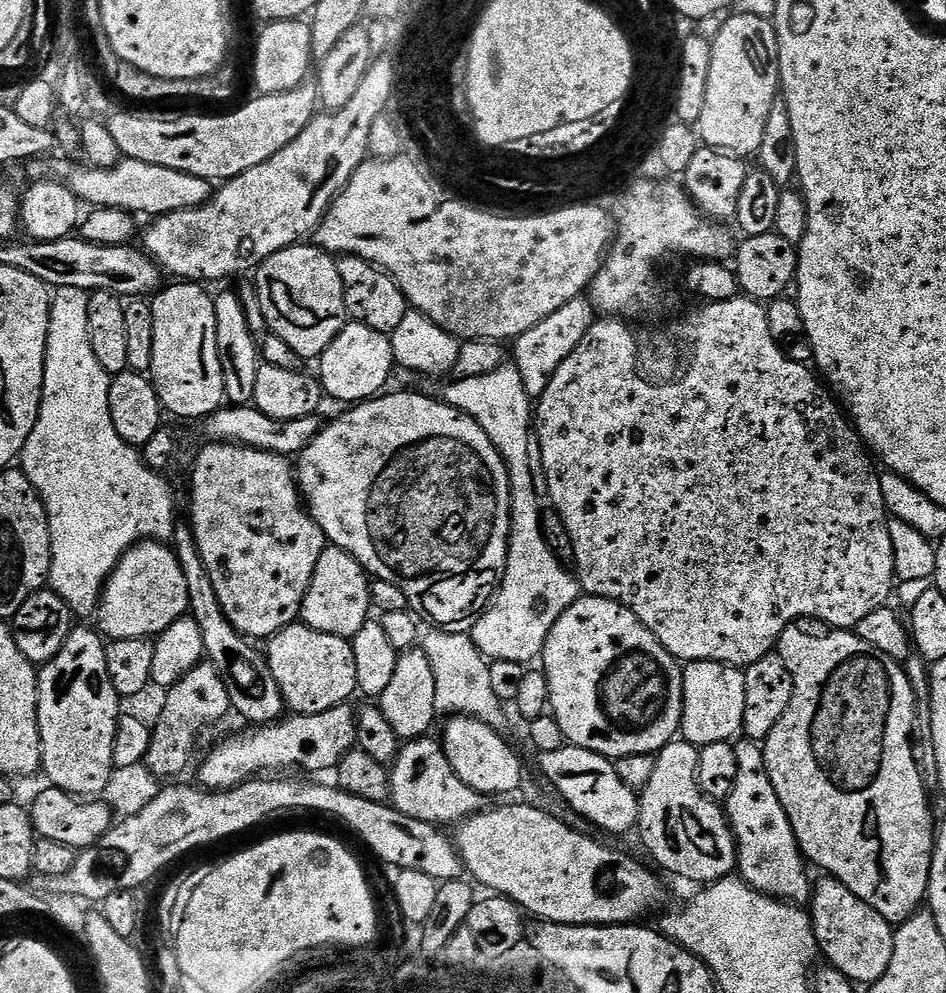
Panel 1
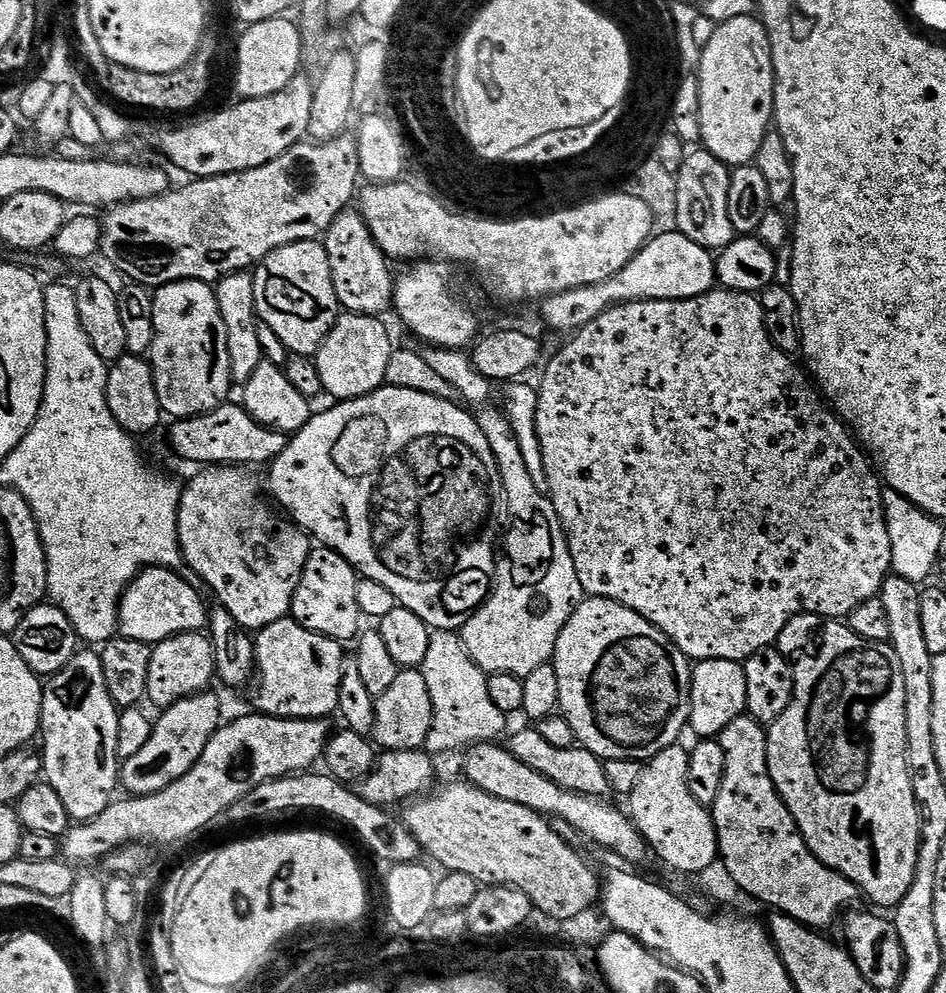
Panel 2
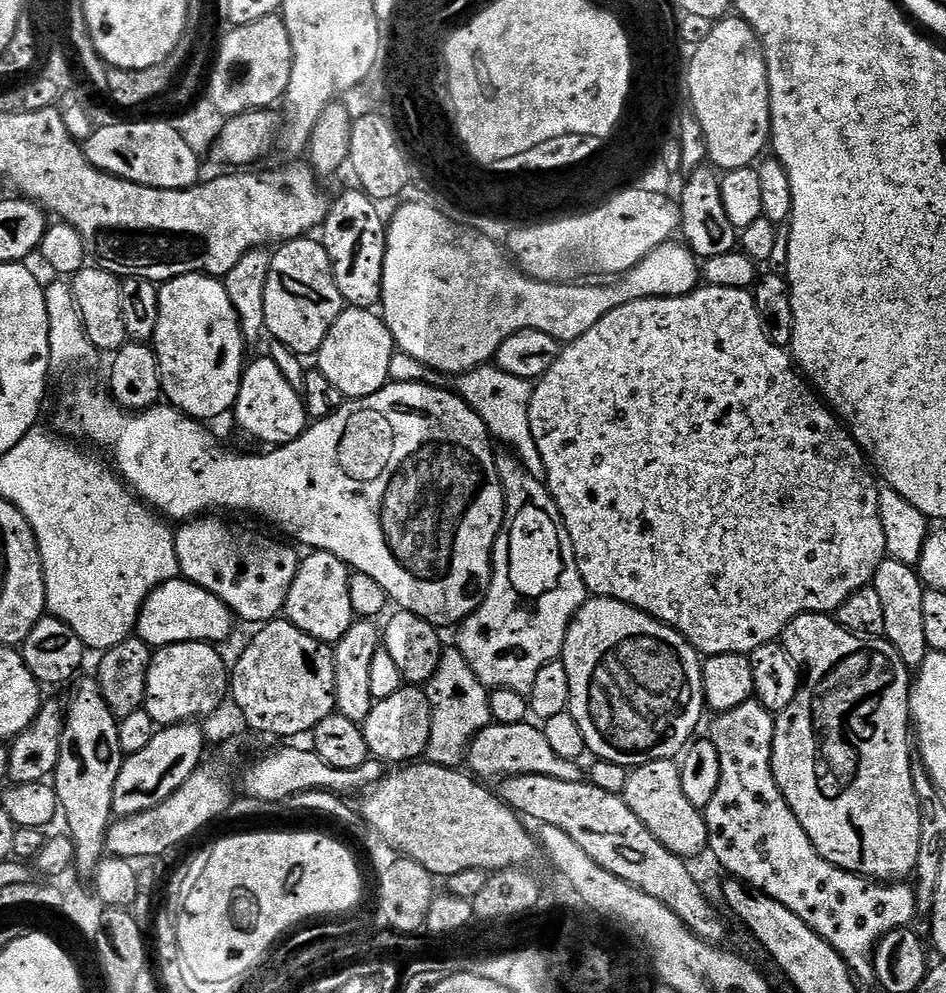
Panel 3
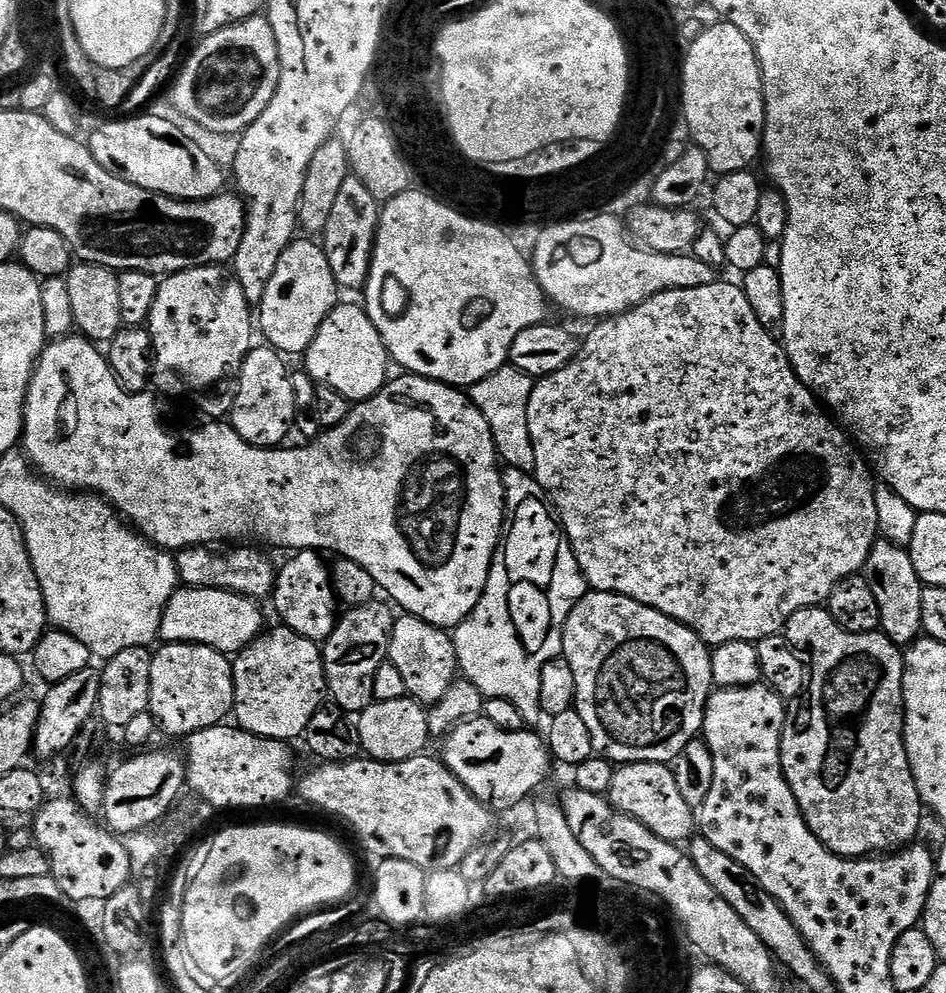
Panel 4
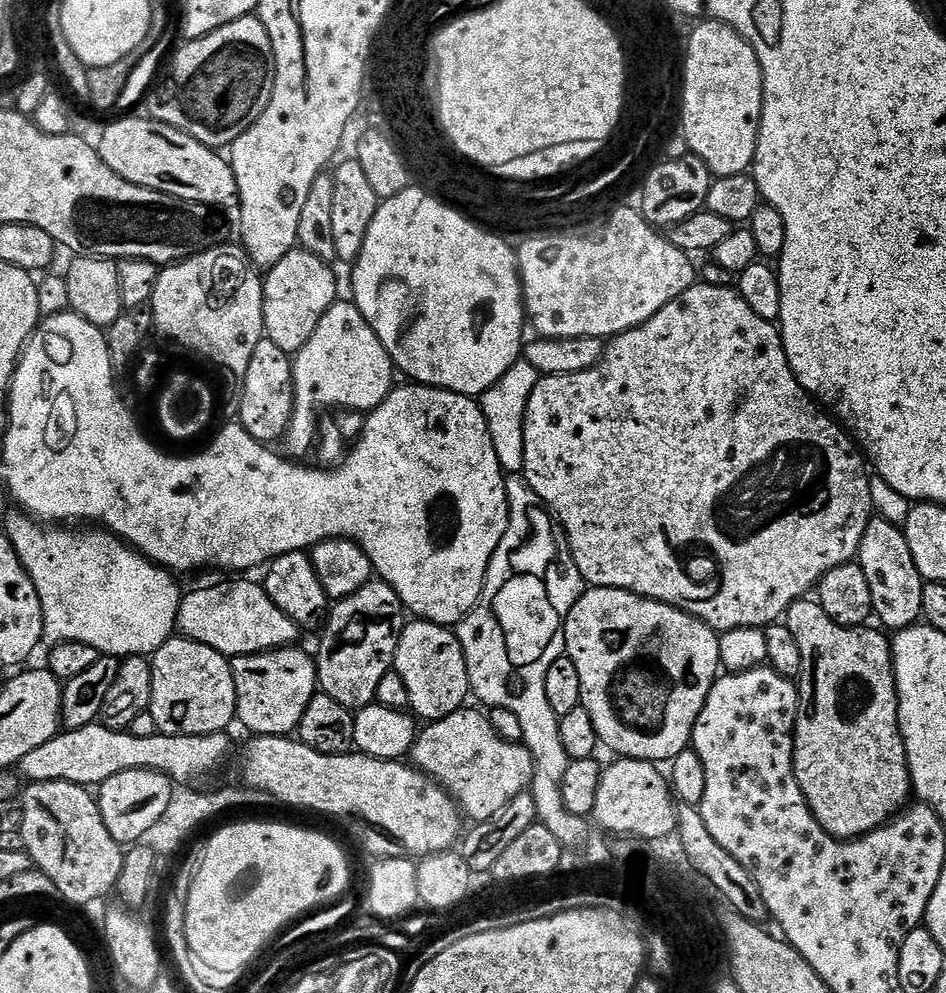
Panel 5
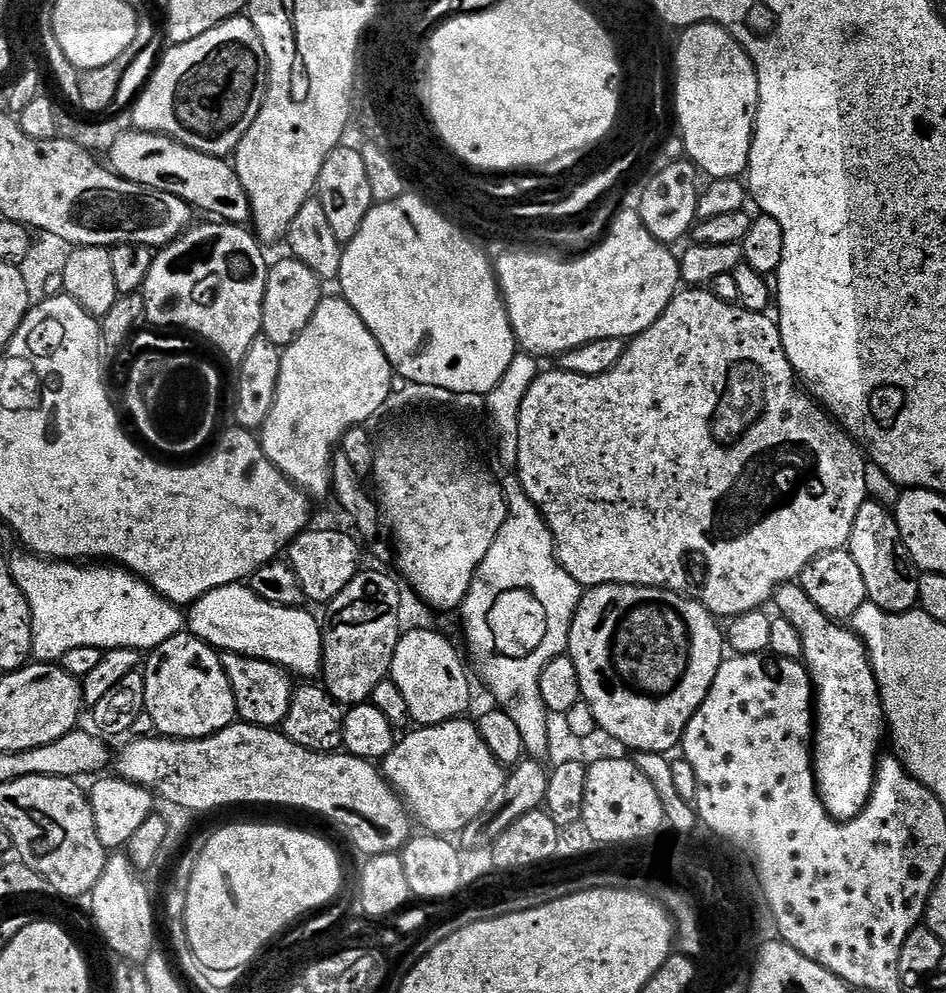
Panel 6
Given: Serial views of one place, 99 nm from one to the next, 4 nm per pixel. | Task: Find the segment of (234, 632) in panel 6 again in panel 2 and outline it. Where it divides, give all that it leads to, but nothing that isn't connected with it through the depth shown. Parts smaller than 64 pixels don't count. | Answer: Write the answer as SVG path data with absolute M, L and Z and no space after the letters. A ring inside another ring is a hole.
M145 568L140 575L132 581L120 600L120 636L137 640L143 644L157 645L179 632L203 633L208 626L209 605L204 605L204 600L184 581L185 577L171 568Z

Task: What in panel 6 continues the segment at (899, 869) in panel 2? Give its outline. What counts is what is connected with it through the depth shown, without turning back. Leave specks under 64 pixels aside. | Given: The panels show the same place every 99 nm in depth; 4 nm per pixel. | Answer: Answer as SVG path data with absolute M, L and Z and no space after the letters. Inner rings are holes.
M793 582L783 584L776 592L774 597L774 605L776 604L776 612L786 618L786 622L790 622L790 626L794 626L794 630L798 630L798 634L802 638L802 650L804 651L802 660L808 669L808 675L812 678L812 686L814 689L814 747L812 748L812 759L816 769L816 787L820 790L820 800L824 803L824 808L828 814L835 820L853 820L861 810L866 807L868 800L872 797L872 791L876 785L876 770L878 761L881 759L880 743L886 740L886 719L884 716L884 702L880 697L880 686L876 681L876 674L872 669L872 660L868 656L868 647L864 645L863 640L852 631L851 627L841 626L839 623L829 620L826 614L822 614L822 610L818 610L818 606L814 606L814 602L810 602L810 594L806 594L806 590L801 588L799 583Z

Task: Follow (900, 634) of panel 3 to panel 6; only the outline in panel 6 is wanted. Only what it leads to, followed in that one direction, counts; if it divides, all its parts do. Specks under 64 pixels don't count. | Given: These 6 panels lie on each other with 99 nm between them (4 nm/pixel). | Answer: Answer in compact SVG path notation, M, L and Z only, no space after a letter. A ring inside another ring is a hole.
M867 499L854 530L850 534L846 551L858 562L862 578L866 578L866 590L871 603L887 612L911 612L920 603L920 577L922 575L910 553L900 543L900 531L893 509L879 500Z

